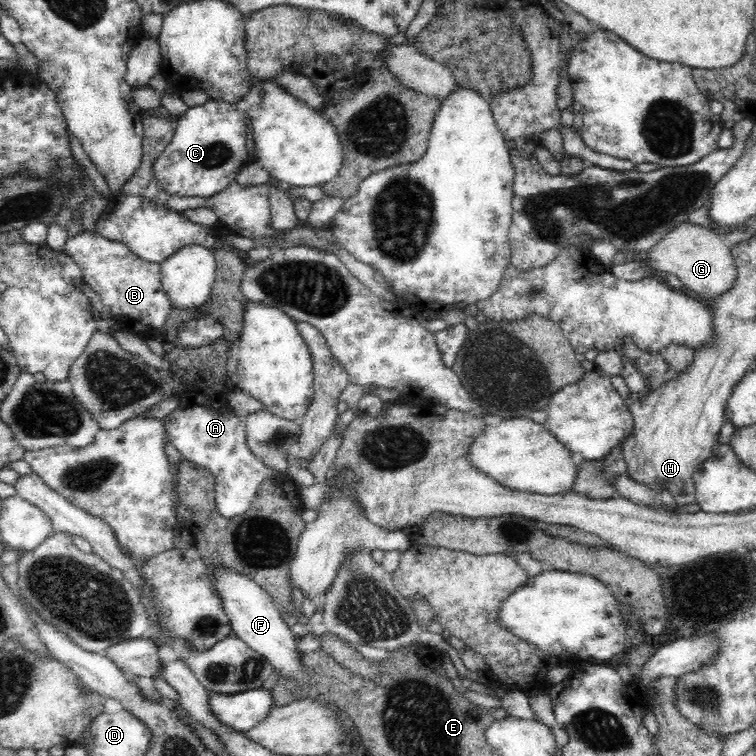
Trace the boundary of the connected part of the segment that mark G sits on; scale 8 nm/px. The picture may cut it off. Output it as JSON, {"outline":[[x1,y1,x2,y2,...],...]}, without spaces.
{"outline":[[688,221,677,223,646,253,653,273,669,272,677,276,687,294,699,300,712,300,718,294,724,294,736,282,736,265,731,247,725,238,702,225,694,226]]}

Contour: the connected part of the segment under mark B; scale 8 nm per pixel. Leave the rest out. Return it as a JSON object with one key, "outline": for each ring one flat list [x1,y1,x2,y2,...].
{"outline":[[97,231,80,232,70,237,63,251,82,269,84,282,100,296,100,300,118,320,129,322,134,330,156,332,165,322,172,306,161,285,161,265,146,262,125,244,104,238]]}

